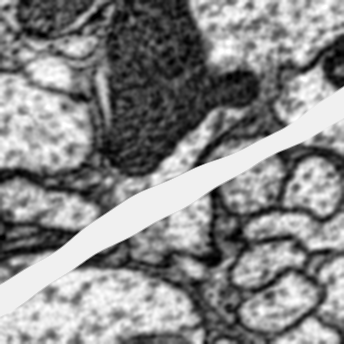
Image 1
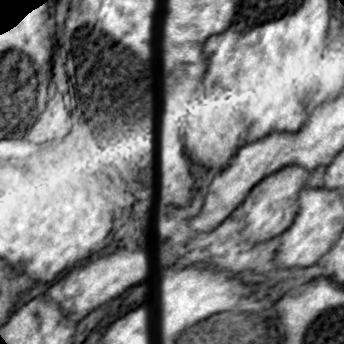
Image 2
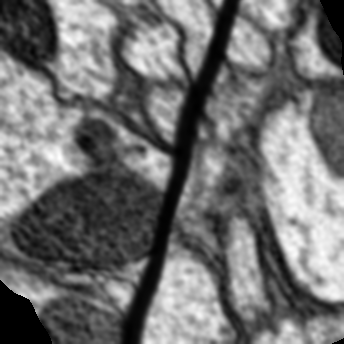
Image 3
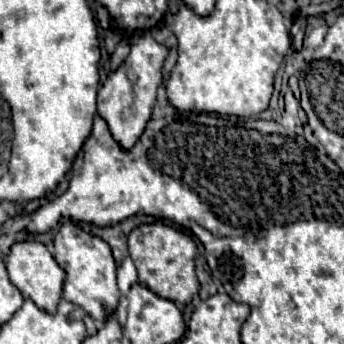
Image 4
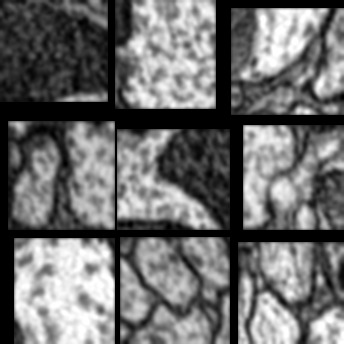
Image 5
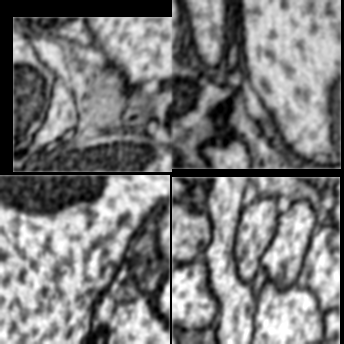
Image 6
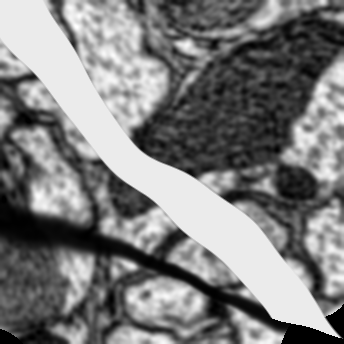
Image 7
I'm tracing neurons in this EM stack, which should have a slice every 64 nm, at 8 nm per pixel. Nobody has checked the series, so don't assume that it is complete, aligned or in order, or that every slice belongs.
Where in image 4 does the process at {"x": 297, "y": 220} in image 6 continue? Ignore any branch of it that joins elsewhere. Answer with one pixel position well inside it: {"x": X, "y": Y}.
{"x": 31, "y": 266}

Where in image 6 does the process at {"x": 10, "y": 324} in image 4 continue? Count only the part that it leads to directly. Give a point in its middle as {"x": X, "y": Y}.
{"x": 284, "y": 322}

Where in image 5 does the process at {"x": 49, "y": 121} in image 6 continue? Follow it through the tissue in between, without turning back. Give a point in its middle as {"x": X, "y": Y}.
{"x": 306, "y": 223}

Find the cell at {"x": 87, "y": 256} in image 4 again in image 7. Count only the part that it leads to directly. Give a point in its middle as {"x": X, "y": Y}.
{"x": 157, "y": 302}

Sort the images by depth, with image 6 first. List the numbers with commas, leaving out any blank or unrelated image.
6, 2, 3, 1, 5, 7, 4

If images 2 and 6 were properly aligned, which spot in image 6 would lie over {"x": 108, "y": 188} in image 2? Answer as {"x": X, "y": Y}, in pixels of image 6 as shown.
{"x": 140, "y": 108}

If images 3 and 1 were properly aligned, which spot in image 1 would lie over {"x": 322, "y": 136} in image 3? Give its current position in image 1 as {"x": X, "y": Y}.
{"x": 153, "y": 339}

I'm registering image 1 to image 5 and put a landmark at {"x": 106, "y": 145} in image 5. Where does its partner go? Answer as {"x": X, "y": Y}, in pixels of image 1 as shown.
{"x": 3, "y": 126}

